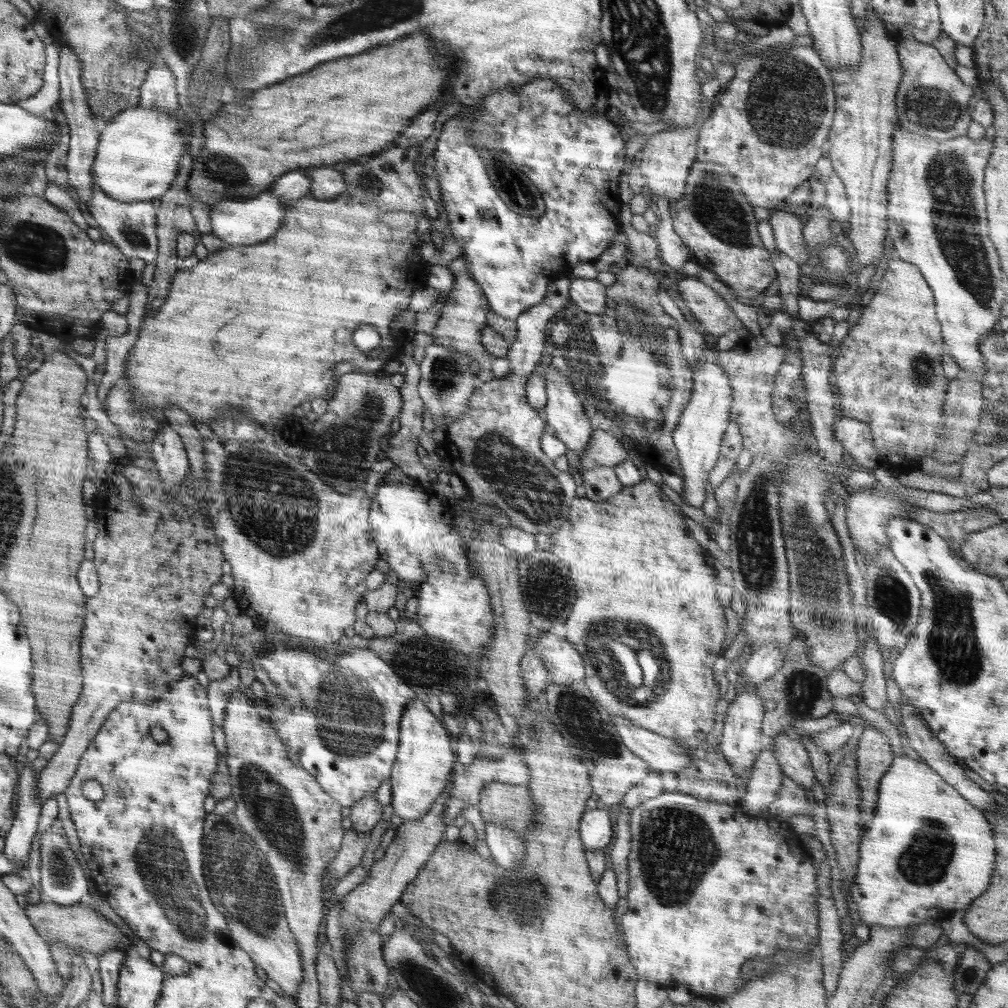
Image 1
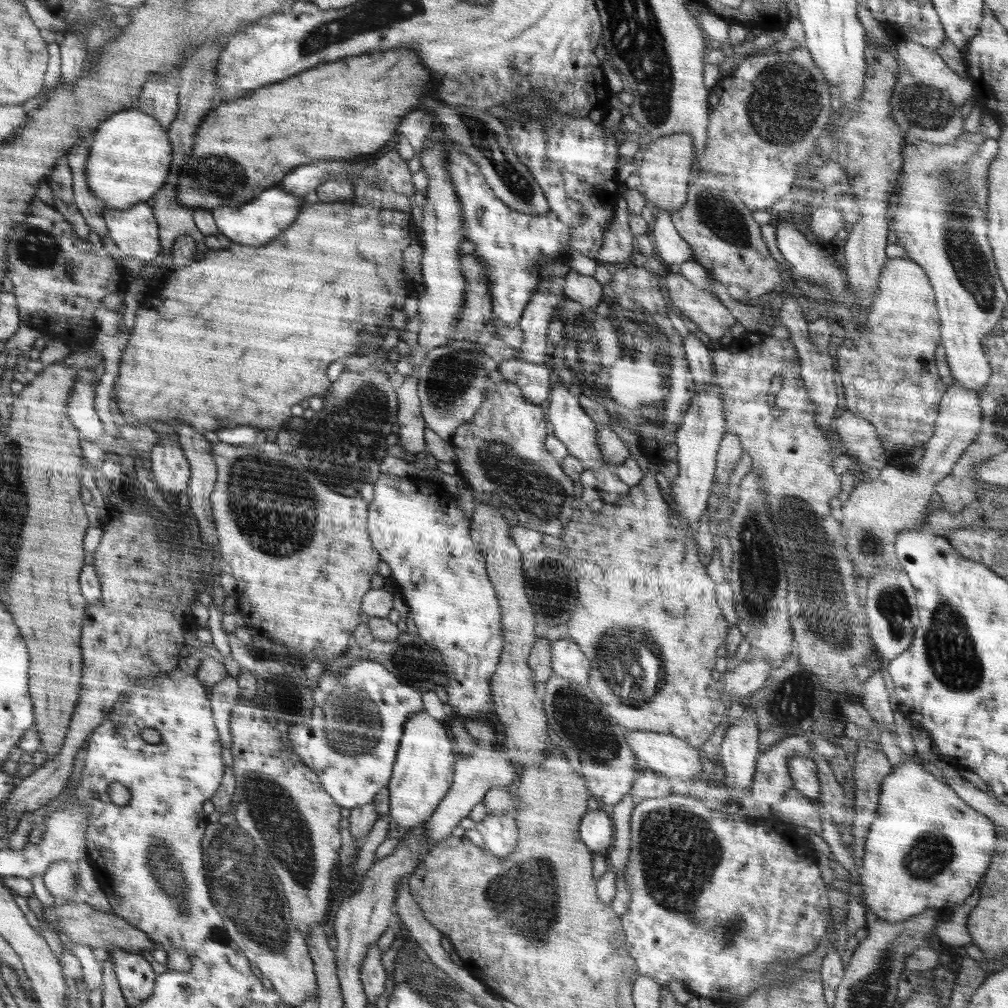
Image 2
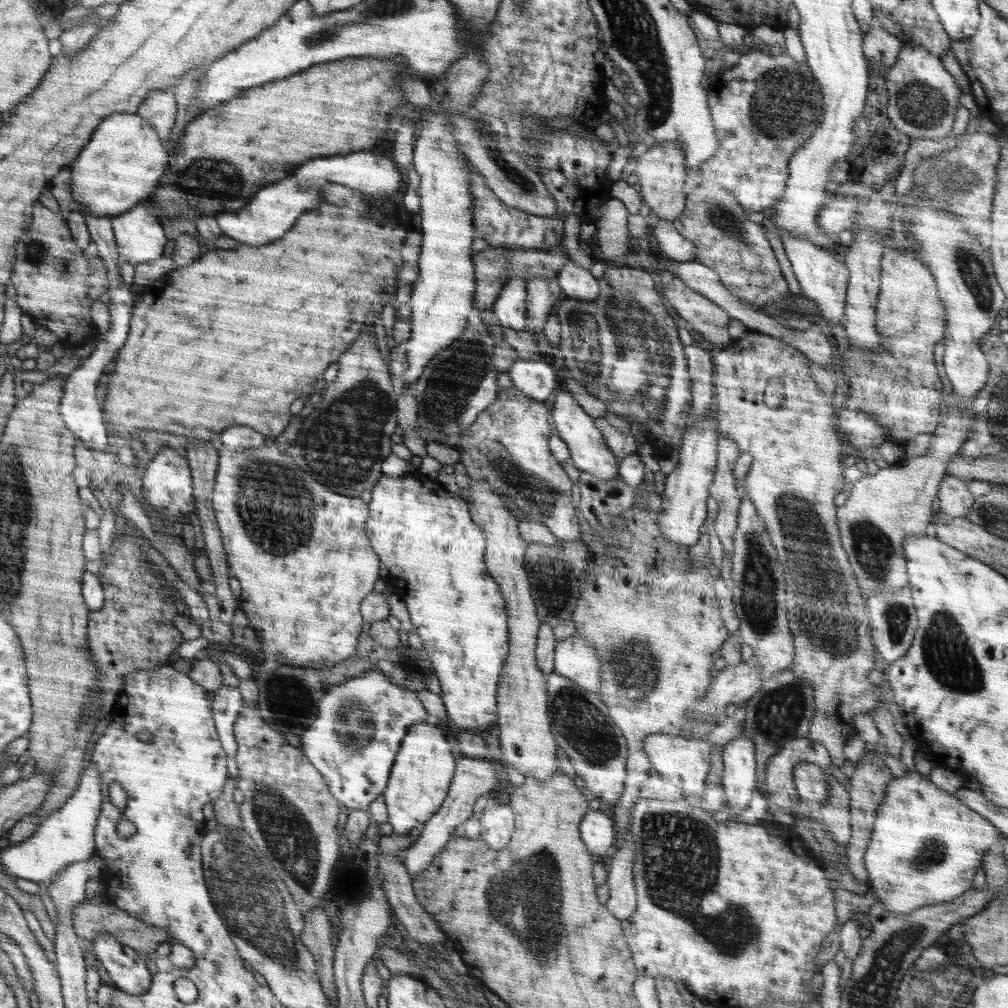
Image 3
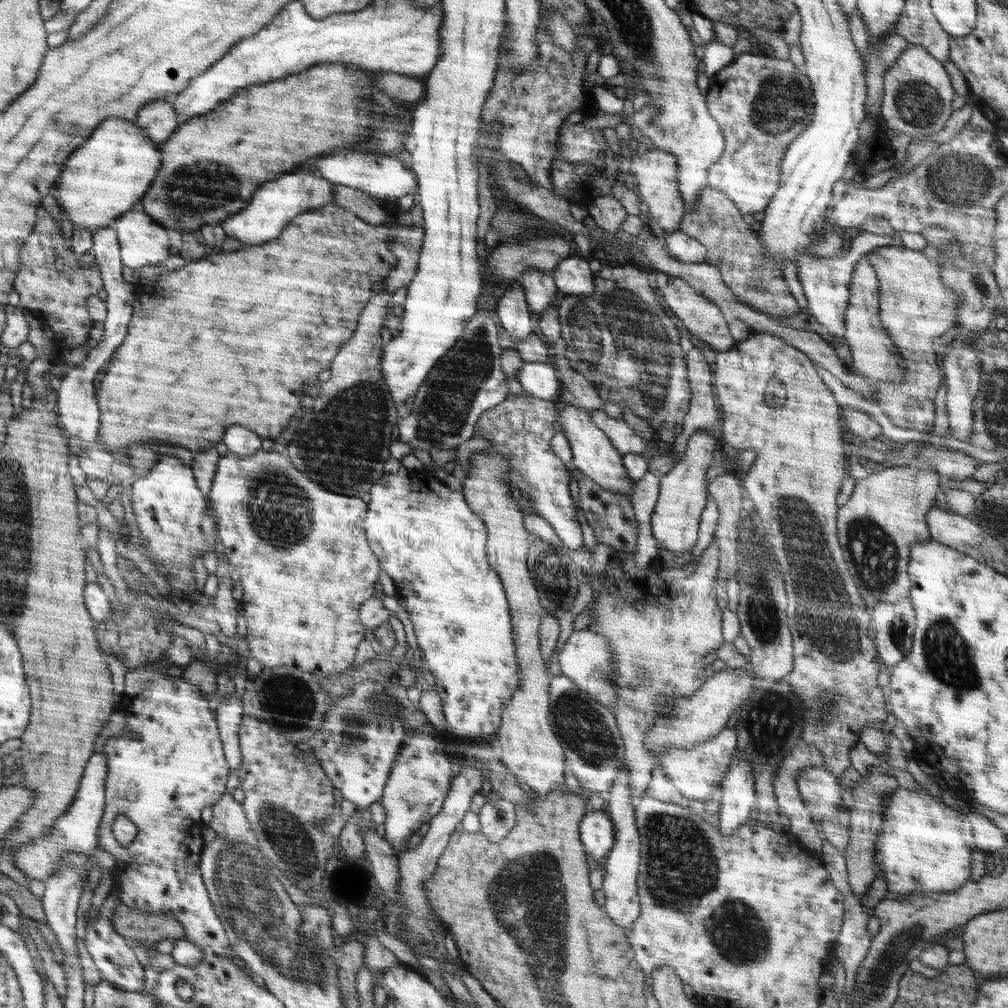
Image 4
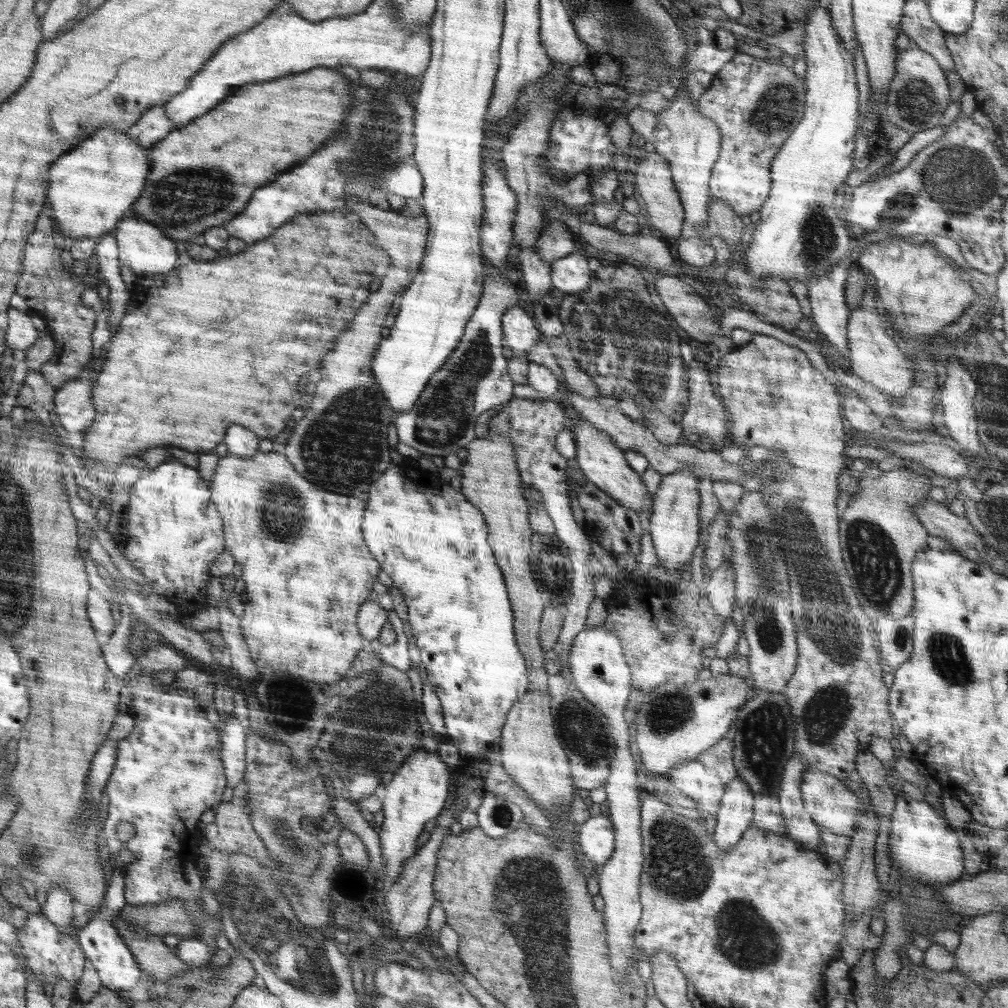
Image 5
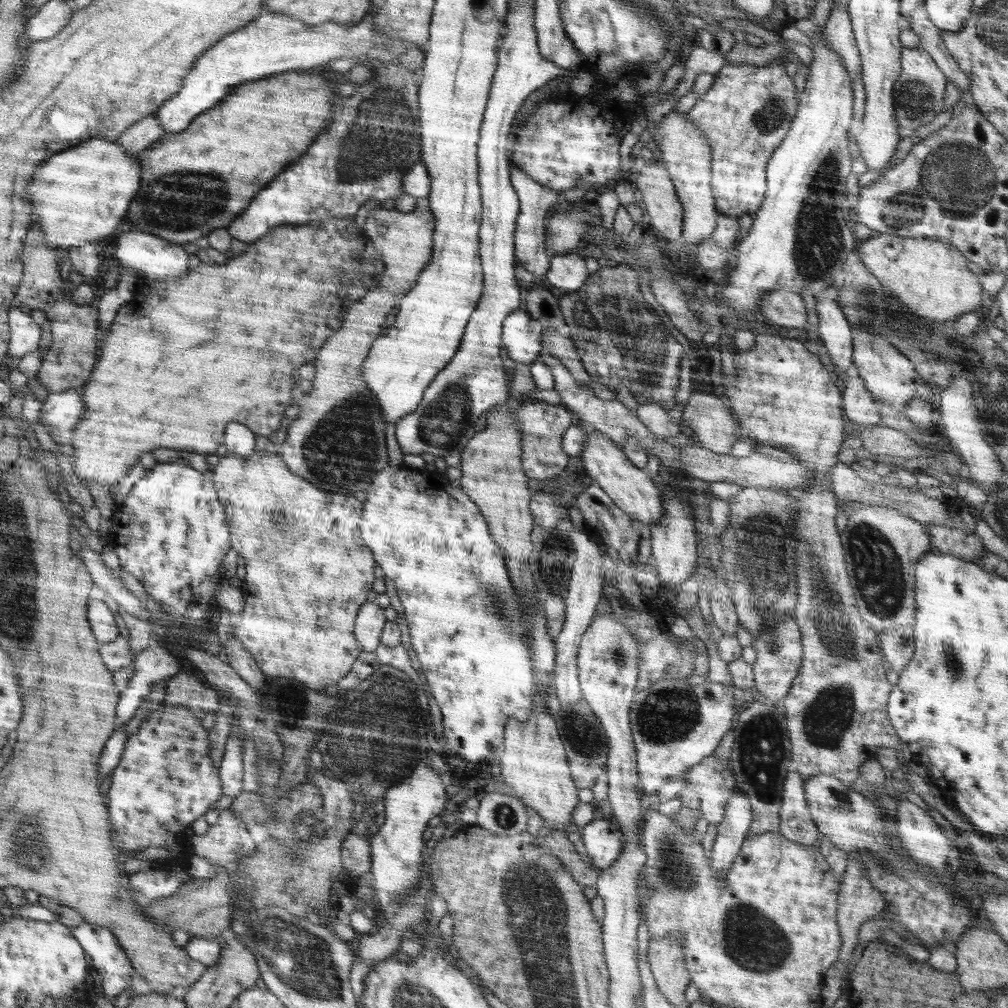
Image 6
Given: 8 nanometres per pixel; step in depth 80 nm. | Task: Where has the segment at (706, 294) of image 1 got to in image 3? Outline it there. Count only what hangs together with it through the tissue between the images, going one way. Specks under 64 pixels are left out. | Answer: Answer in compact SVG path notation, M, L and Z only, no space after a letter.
M659 269L655 274L665 296L678 315L712 344L724 348L732 338L728 335L731 317L704 295L684 285L672 272Z

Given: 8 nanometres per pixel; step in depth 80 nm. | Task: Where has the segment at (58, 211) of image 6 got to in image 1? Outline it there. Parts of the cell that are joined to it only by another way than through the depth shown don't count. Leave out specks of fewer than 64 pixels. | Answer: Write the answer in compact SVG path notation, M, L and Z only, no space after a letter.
M125 109L106 122L100 133L92 178L108 195L122 202L160 198L180 170L187 142L186 116L182 109L171 115L162 109Z

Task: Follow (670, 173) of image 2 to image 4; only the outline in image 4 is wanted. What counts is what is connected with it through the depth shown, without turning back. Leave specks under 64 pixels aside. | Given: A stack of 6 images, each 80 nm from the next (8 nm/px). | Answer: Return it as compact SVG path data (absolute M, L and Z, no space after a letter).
M652 149L636 158L631 165L631 172L636 176L639 198L646 202L649 216L664 231L679 230L679 224L686 211L685 202L678 186L677 160L671 152L662 149Z

